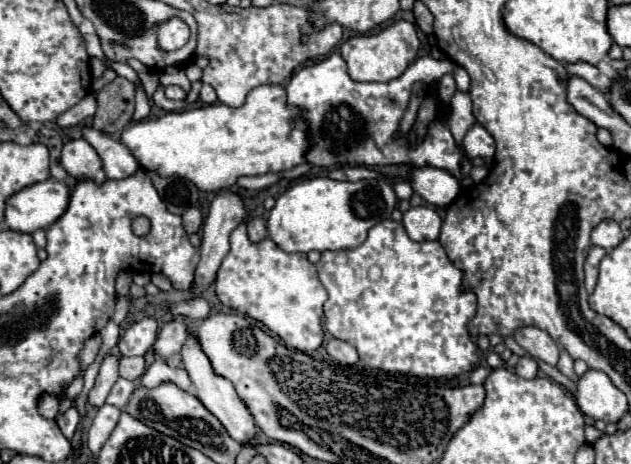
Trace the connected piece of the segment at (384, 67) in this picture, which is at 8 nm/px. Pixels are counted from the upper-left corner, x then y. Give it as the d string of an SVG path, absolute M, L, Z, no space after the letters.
M399 20L379 34L371 36L353 36L339 48L343 60L347 62L349 76L355 82L389 82L393 78L399 78L407 66L417 58L419 52L419 38L415 32L415 26L407 20Z

